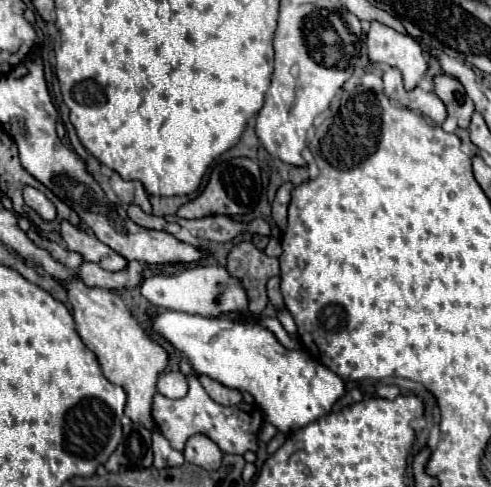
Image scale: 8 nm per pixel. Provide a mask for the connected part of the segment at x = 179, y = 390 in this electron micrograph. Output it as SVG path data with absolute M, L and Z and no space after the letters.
M171 371L171 373L163 373L157 379L157 391L169 399L177 399L183 397L187 393L187 385L185 385L185 375L179 371Z

